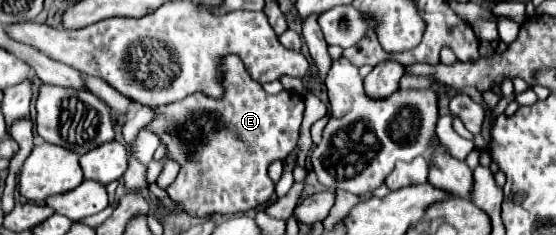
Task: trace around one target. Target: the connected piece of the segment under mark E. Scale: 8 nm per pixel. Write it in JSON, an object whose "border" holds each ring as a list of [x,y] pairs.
{"border":[[[228,55],[224,59],[224,99],[210,99],[202,93],[188,95],[182,101],[170,103],[166,107],[156,107],[158,117],[148,125],[158,133],[160,141],[168,147],[170,159],[182,165],[178,179],[166,189],[168,195],[178,201],[190,215],[210,215],[210,213],[238,213],[264,205],[274,195],[274,183],[268,177],[268,165],[276,159],[286,159],[298,141],[298,129],[304,115],[304,101],[296,93],[280,91],[278,95],[268,95],[260,83],[256,83],[240,57]]]}

